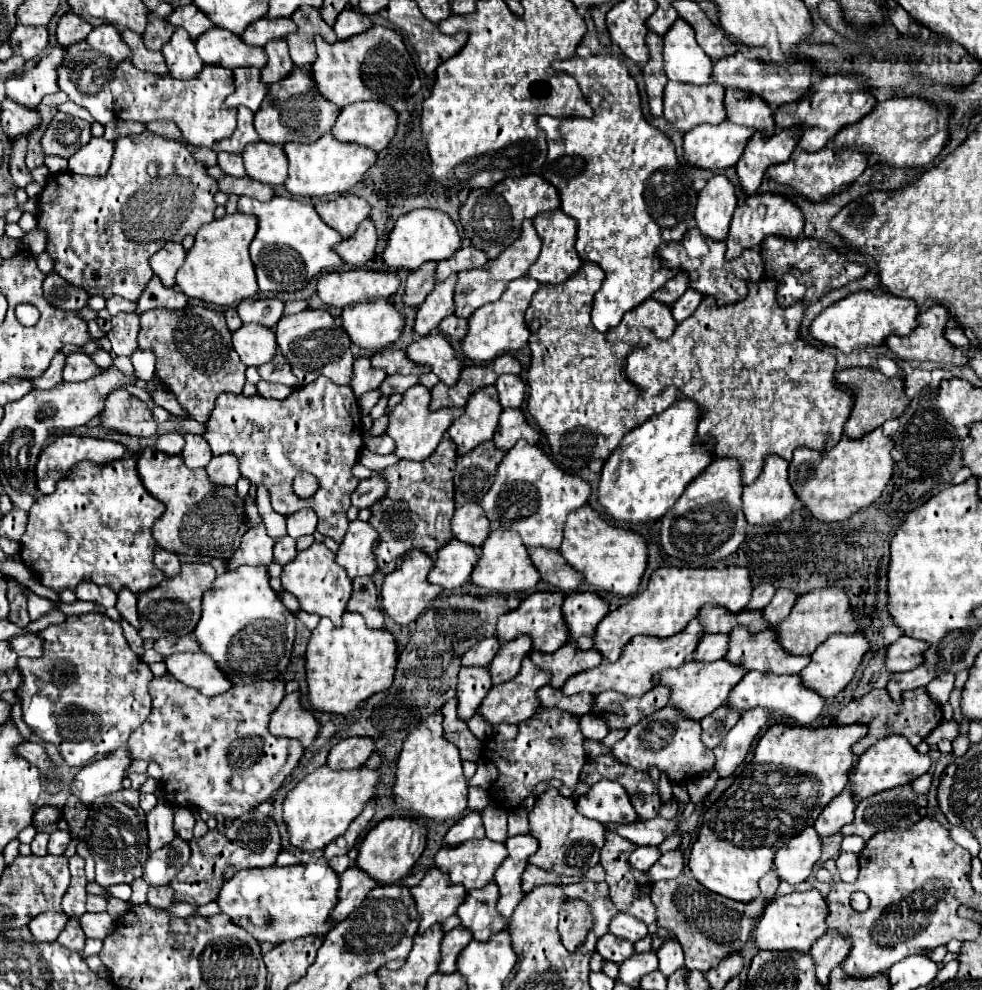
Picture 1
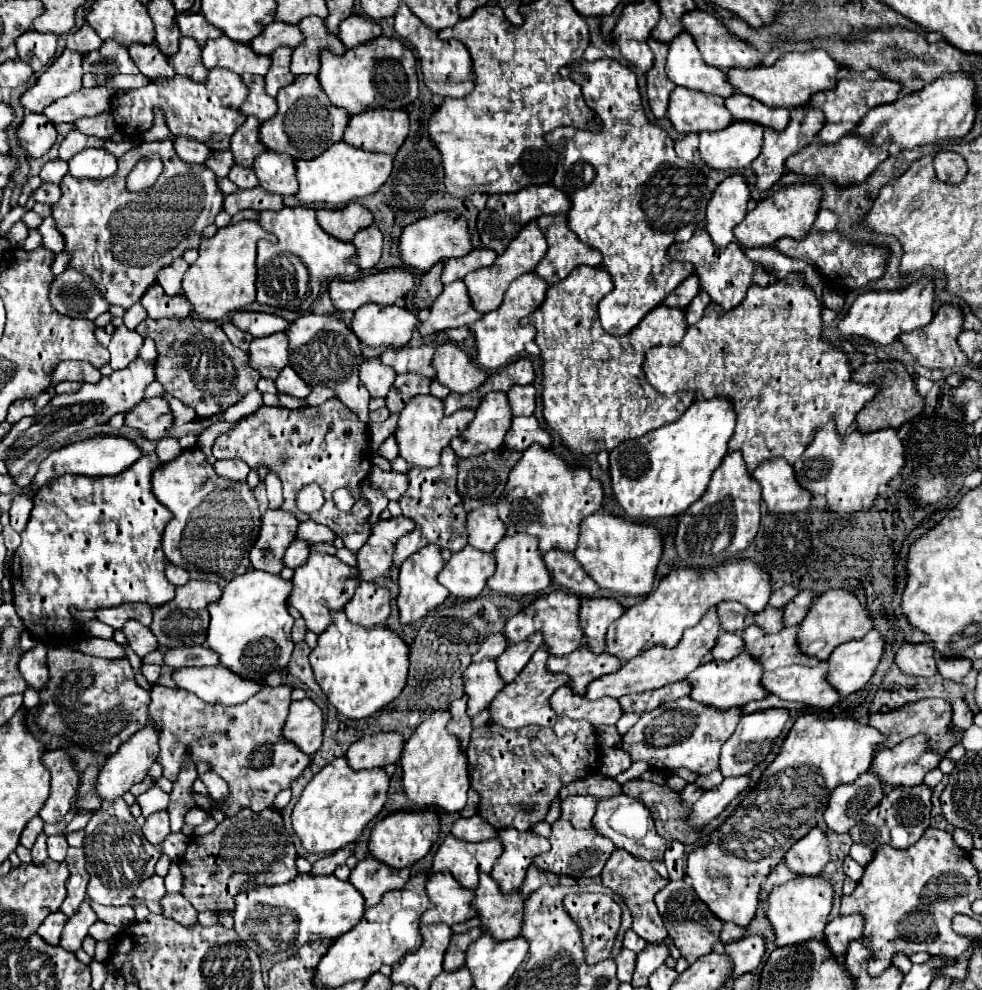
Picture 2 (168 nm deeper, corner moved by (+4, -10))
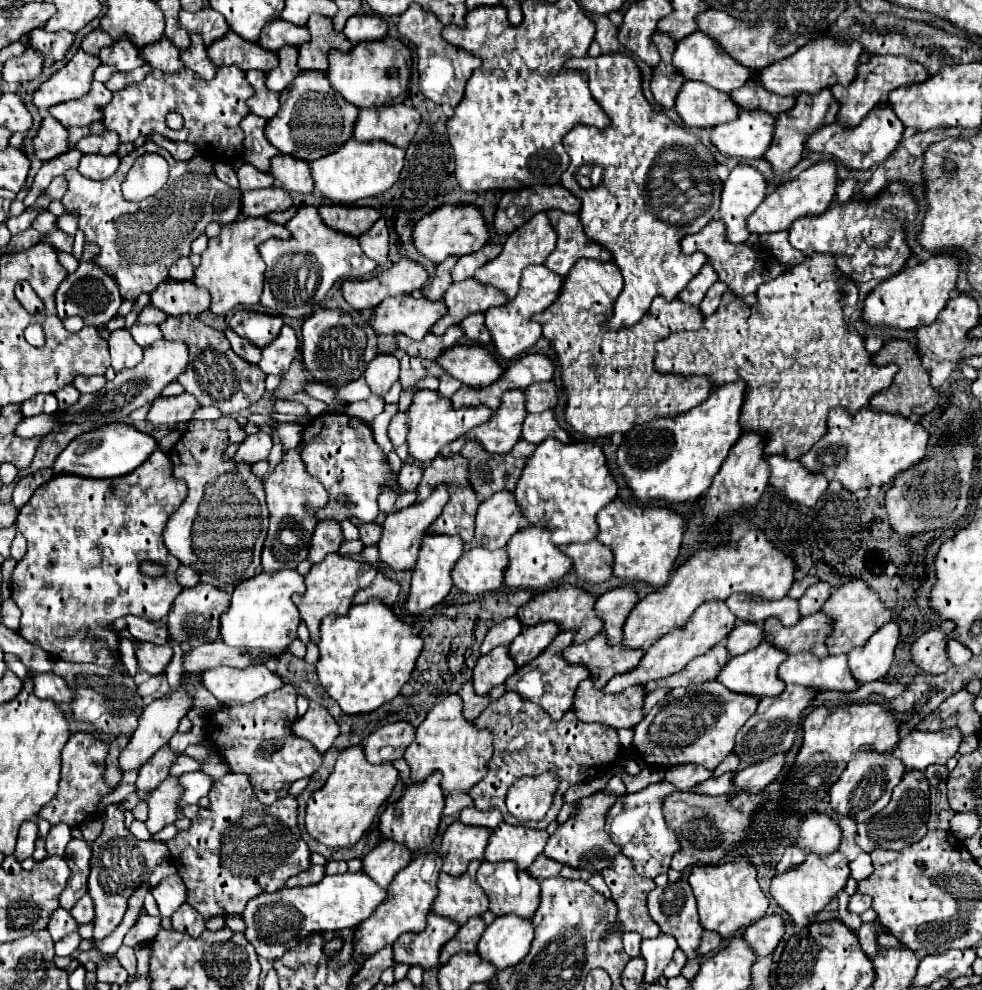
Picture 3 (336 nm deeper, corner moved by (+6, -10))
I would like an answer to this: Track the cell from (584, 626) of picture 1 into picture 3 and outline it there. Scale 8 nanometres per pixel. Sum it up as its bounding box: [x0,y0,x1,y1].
[594,587,638,645]

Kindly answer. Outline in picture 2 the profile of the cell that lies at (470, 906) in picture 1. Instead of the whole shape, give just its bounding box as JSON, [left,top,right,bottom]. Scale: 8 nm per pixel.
[472,875,526,941]

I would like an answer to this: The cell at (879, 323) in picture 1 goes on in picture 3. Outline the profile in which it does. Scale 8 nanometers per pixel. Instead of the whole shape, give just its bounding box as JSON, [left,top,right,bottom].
[860,255,958,329]

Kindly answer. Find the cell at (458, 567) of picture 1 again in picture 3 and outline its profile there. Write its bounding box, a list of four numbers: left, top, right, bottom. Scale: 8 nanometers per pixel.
[452,549,508,595]

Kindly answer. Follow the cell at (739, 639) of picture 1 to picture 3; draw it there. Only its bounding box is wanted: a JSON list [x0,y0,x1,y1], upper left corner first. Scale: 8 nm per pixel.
[764,613,828,659]

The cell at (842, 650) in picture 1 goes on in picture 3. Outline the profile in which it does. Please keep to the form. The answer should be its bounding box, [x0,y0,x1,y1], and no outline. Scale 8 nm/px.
[848,625,898,683]

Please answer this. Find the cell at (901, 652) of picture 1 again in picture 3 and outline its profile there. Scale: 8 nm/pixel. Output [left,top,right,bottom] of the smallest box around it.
[910,629,952,673]

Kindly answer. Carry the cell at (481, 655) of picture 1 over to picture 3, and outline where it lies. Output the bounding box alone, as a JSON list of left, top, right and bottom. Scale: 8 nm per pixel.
[480,617,522,655]

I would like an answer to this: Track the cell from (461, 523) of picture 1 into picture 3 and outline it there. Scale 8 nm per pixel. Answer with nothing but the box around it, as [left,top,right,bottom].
[474,491,524,549]

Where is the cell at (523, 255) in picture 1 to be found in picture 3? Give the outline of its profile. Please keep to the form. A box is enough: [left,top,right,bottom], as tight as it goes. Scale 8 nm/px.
[474,213,556,299]

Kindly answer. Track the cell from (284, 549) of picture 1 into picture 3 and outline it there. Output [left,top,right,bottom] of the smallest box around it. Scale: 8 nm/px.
[308,521,342,563]

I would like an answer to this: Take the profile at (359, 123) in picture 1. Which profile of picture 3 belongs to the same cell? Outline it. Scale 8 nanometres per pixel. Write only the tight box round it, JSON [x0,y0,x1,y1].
[354,105,420,149]

